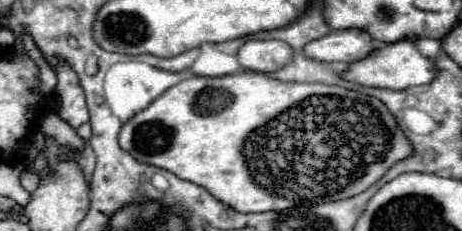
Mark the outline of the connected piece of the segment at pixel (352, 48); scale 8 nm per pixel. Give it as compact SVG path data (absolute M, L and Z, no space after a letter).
M357 29L329 32L323 38L305 44L303 54L319 62L353 62L367 56L373 50L367 32Z

